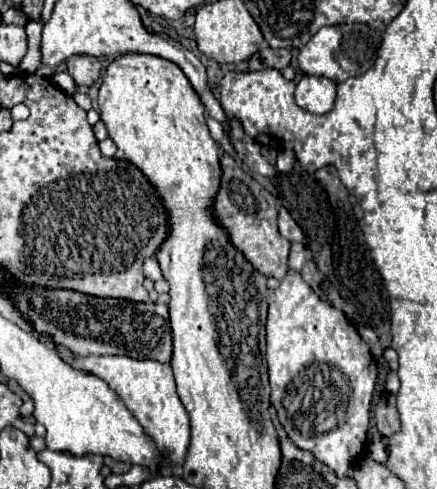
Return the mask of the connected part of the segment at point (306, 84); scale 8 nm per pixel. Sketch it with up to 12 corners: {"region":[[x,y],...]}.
{"region":[[303,76],[295,102],[313,114],[333,110],[337,84]]}

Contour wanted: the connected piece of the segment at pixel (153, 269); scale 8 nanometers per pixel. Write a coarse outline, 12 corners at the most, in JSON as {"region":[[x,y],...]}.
{"region":[[155,256],[143,264],[146,278],[154,282],[164,278]]}

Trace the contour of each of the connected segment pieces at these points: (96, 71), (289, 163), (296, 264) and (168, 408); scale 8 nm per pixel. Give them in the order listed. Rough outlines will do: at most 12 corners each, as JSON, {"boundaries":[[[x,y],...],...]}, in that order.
{"boundaries":[[[71,56],[67,72],[77,86],[97,82],[103,70],[99,58]],[[291,150],[280,151],[278,172],[290,172],[295,164]],[[293,244],[289,268],[301,270],[311,258],[305,244]],[[79,356],[167,462],[183,466],[189,414],[169,364]]]}

